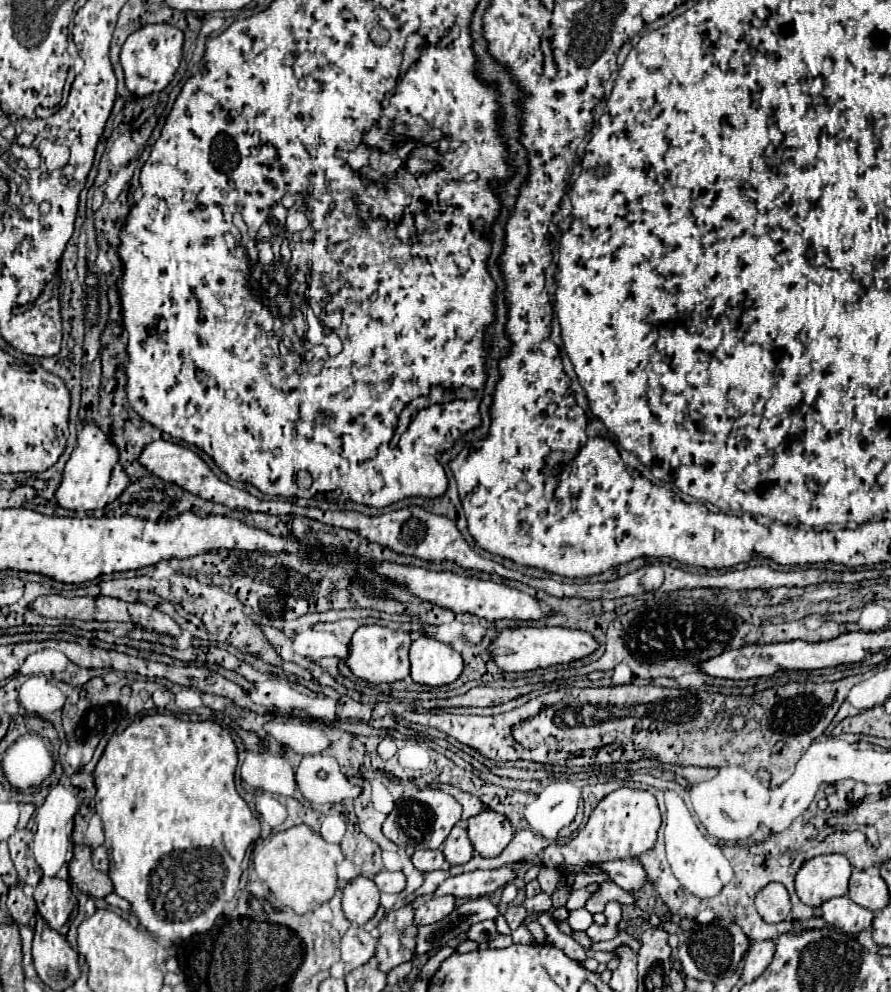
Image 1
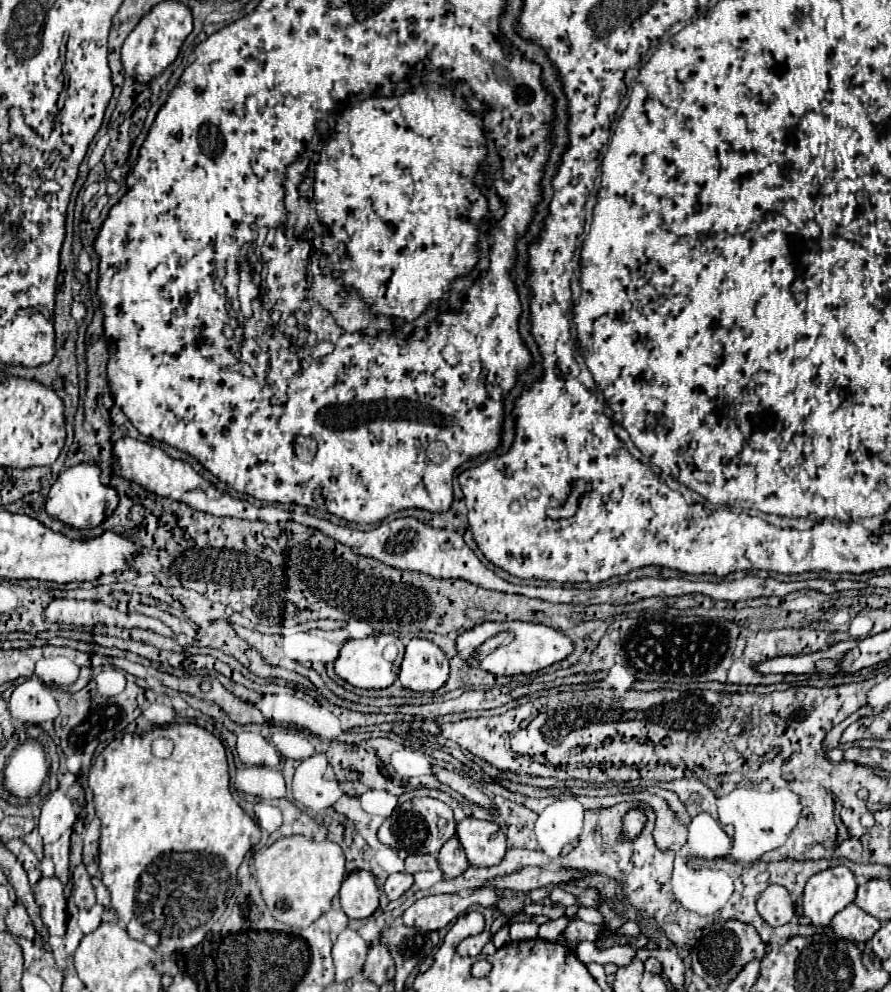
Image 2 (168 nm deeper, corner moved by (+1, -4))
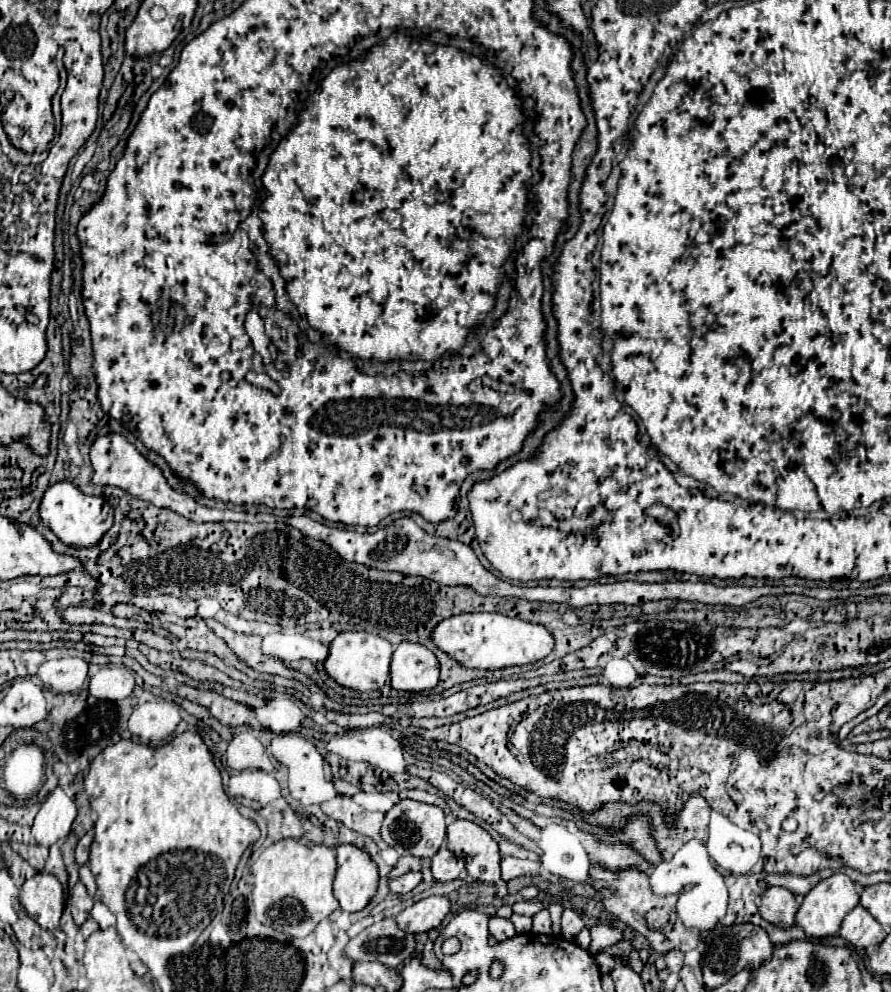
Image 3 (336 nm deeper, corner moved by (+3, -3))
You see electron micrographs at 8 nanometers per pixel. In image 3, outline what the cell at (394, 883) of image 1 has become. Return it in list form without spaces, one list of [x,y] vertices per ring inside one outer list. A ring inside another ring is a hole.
[[[409,872],[405,876],[389,880],[389,890],[393,894],[407,894],[421,882],[421,872]]]

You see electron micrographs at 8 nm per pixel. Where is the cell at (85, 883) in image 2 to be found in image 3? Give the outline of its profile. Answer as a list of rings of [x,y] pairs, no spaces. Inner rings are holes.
[[[77,882],[71,890],[71,914],[77,926],[81,926],[93,908],[93,898],[87,894],[87,888]]]

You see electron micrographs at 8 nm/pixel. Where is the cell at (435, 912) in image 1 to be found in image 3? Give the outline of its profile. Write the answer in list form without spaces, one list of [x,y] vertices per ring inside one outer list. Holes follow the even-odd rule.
[[[429,896],[405,908],[401,914],[397,914],[395,920],[403,930],[429,932],[439,928],[439,924],[451,912],[451,906],[453,904],[447,896]]]

